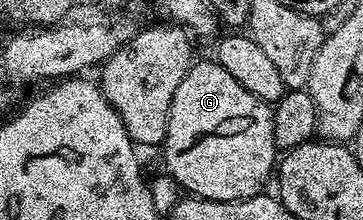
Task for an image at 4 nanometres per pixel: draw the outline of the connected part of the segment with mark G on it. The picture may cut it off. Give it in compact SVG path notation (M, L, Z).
M209 60L209 62L193 61L191 68L182 76L182 84L178 84L178 92L174 92L174 100L170 104L170 120L168 121L168 135L164 137L162 151L164 150L164 162L168 165L167 173L177 182L181 191L198 198L208 198L211 202L237 202L243 198L253 198L255 194L261 193L268 182L268 177L273 177L274 167L278 162L278 147L274 140L274 116L273 107L267 102L263 102L254 92L246 92L226 68L222 68L219 62Z

